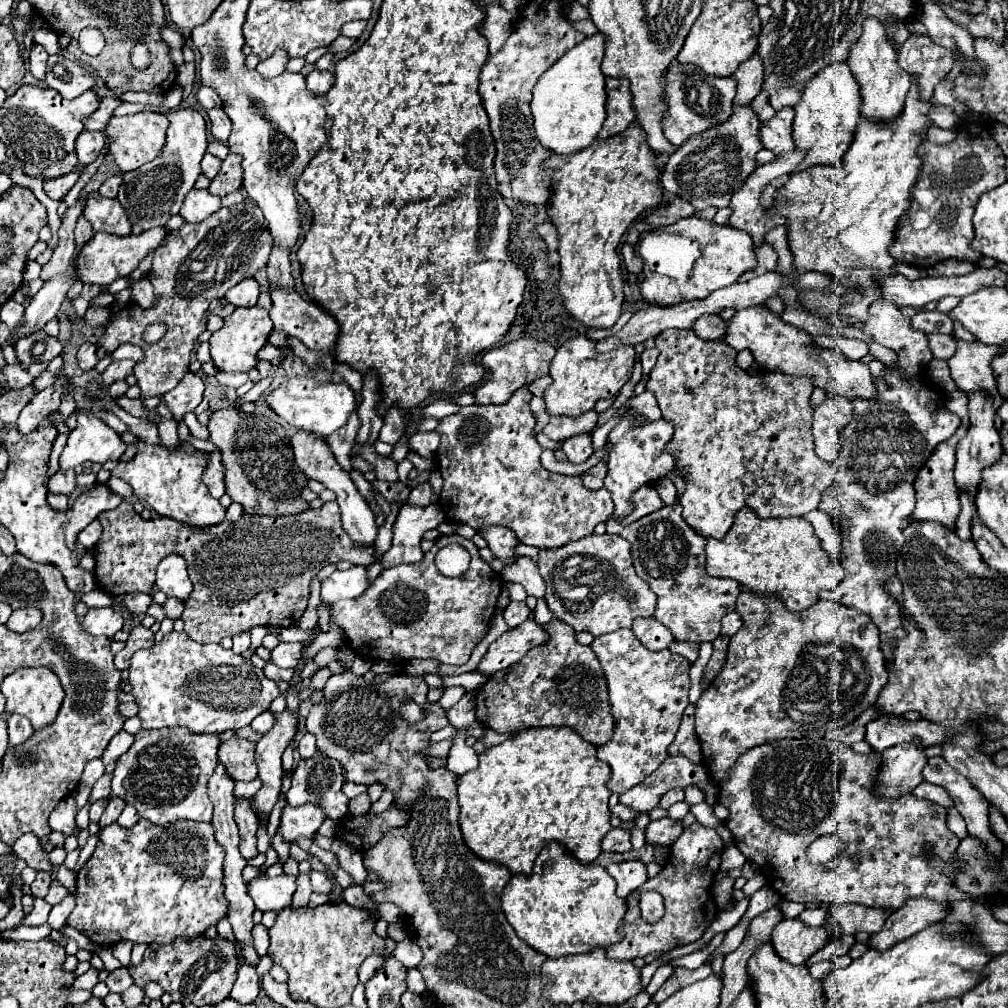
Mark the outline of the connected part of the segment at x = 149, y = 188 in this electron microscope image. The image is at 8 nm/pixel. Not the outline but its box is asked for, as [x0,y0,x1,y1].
[119,107,209,229]

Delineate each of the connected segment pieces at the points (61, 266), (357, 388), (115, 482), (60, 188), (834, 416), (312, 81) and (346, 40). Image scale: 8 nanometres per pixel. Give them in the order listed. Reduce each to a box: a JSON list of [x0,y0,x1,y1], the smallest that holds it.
[[39,199,85,281],[335,363,363,406],[108,475,133,496],[43,169,81,201],[813,397,853,463],[307,71,335,95],[329,35,355,54]]

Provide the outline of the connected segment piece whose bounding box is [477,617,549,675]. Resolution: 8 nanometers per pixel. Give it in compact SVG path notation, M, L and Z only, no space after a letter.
M529 617L525 623L505 631L497 641L489 645L489 651L481 659L477 671L493 675L499 669L507 669L509 665L523 659L529 649L543 645L547 639L547 631Z

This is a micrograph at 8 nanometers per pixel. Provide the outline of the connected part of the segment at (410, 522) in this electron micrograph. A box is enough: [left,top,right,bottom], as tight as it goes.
[381,505,445,569]

